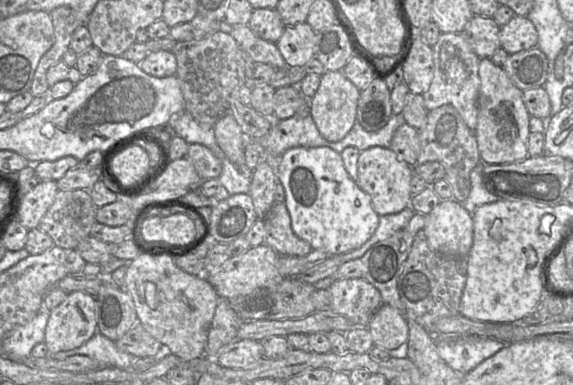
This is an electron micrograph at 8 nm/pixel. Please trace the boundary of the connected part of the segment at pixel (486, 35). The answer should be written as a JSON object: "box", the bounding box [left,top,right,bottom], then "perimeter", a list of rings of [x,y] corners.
{"box":[462,16,501,58],"perimeter":[[[473,16],[462,34],[479,58],[491,57],[500,43],[501,27],[493,17]]]}

